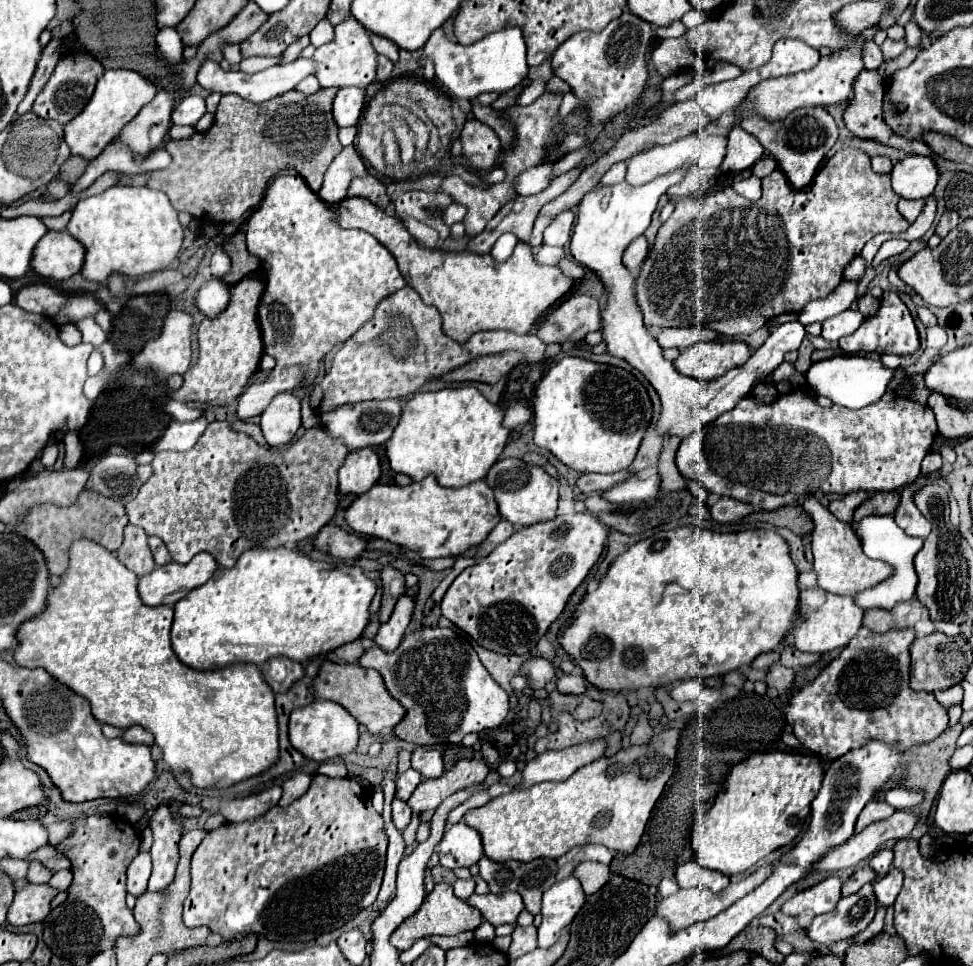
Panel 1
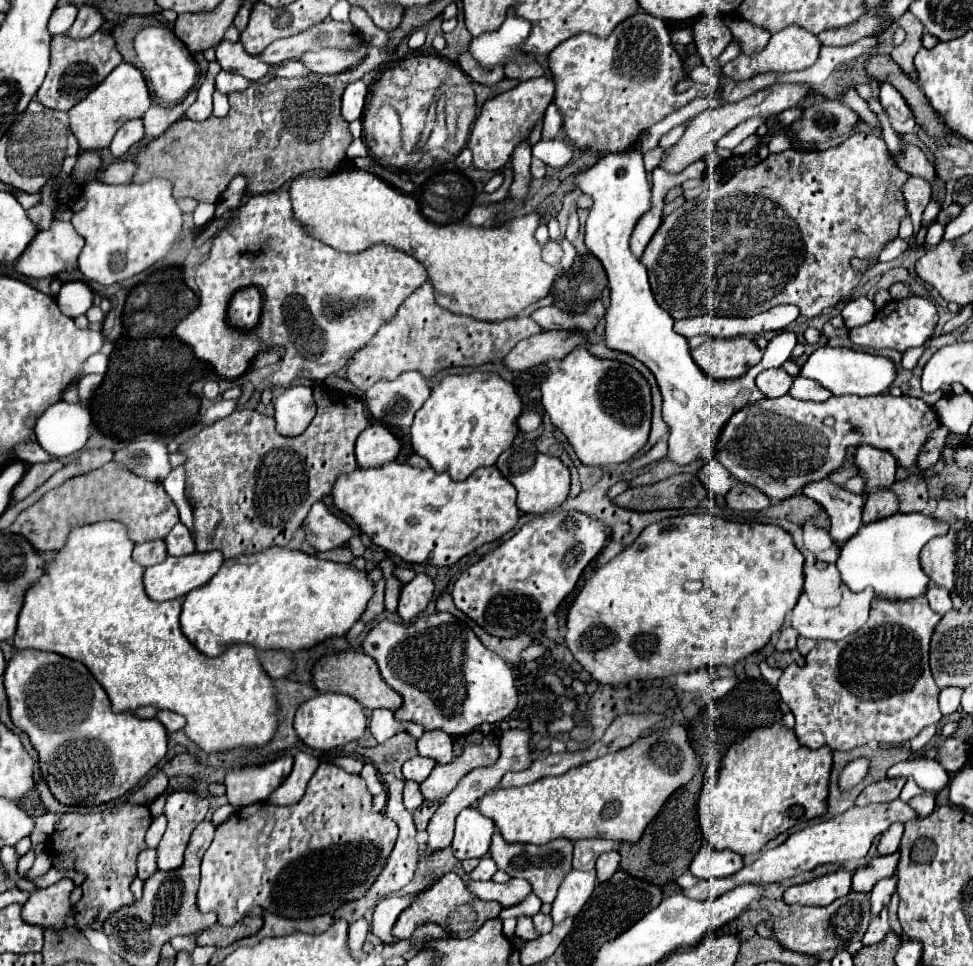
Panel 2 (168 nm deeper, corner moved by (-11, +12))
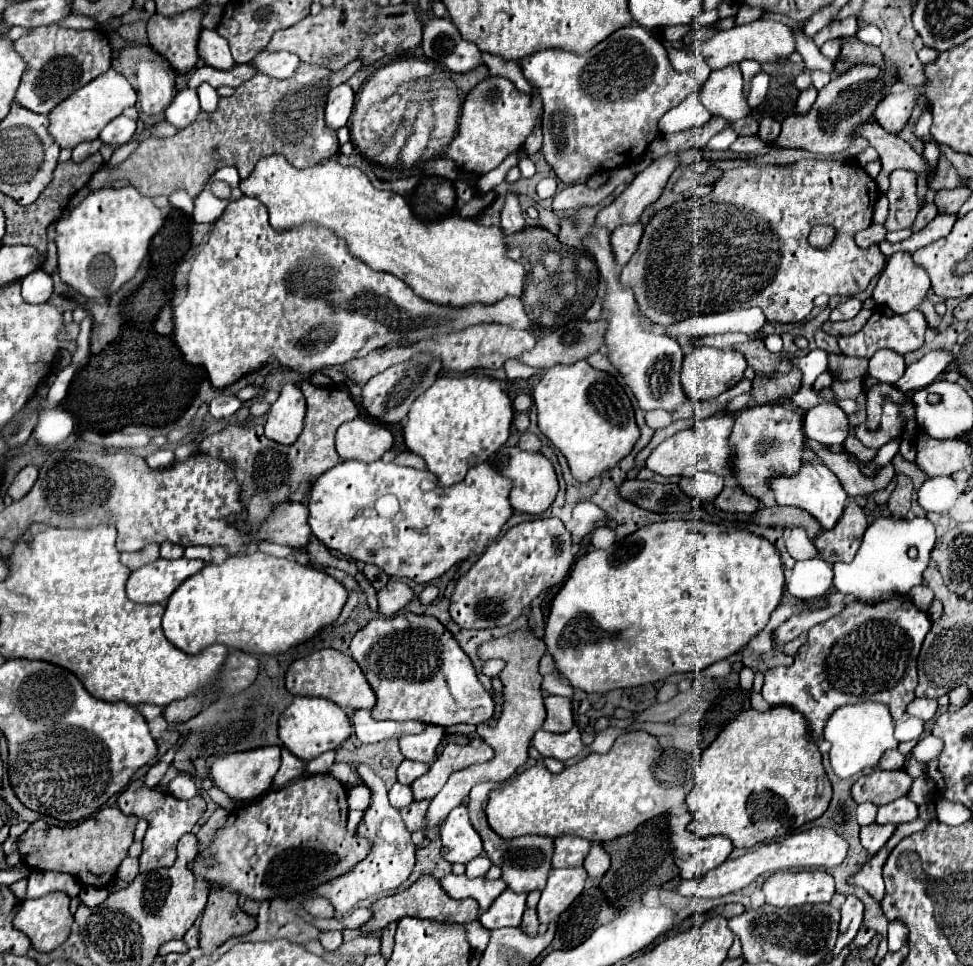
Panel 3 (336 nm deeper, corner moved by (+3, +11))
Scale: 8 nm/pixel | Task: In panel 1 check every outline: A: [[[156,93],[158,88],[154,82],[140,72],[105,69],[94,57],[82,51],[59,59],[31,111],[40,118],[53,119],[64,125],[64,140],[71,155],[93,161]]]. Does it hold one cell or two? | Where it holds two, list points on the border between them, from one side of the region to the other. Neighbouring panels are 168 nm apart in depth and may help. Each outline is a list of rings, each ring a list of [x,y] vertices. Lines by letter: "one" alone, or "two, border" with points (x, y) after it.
A: two, border (105, 69), (97, 79), (93, 94), (83, 110), (64, 125)

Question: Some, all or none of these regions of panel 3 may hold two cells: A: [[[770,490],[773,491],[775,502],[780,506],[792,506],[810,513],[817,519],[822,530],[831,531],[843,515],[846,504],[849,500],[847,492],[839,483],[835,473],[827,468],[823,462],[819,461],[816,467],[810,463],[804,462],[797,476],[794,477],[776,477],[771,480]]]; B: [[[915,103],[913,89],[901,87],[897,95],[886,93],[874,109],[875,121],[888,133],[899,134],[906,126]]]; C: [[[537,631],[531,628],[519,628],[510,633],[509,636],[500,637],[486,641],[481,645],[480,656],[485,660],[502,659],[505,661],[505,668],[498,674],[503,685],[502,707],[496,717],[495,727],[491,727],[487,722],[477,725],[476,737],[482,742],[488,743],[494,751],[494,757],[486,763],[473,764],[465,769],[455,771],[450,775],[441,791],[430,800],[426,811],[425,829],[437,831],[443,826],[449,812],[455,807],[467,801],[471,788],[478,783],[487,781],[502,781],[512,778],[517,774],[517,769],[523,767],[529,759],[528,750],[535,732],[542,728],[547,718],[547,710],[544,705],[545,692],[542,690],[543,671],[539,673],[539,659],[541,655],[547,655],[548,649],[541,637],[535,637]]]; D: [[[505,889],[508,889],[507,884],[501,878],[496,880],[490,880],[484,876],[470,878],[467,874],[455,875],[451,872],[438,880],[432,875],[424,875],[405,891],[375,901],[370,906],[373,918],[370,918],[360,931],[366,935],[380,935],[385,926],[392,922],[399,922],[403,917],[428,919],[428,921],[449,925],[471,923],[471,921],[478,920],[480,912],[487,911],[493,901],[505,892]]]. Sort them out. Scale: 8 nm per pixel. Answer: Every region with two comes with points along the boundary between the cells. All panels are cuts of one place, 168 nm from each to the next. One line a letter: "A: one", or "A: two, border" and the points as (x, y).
A: one
B: one
C: one
D: two, border (440, 880), (440, 886), (452, 898), (472, 898), (478, 904), (480, 911)

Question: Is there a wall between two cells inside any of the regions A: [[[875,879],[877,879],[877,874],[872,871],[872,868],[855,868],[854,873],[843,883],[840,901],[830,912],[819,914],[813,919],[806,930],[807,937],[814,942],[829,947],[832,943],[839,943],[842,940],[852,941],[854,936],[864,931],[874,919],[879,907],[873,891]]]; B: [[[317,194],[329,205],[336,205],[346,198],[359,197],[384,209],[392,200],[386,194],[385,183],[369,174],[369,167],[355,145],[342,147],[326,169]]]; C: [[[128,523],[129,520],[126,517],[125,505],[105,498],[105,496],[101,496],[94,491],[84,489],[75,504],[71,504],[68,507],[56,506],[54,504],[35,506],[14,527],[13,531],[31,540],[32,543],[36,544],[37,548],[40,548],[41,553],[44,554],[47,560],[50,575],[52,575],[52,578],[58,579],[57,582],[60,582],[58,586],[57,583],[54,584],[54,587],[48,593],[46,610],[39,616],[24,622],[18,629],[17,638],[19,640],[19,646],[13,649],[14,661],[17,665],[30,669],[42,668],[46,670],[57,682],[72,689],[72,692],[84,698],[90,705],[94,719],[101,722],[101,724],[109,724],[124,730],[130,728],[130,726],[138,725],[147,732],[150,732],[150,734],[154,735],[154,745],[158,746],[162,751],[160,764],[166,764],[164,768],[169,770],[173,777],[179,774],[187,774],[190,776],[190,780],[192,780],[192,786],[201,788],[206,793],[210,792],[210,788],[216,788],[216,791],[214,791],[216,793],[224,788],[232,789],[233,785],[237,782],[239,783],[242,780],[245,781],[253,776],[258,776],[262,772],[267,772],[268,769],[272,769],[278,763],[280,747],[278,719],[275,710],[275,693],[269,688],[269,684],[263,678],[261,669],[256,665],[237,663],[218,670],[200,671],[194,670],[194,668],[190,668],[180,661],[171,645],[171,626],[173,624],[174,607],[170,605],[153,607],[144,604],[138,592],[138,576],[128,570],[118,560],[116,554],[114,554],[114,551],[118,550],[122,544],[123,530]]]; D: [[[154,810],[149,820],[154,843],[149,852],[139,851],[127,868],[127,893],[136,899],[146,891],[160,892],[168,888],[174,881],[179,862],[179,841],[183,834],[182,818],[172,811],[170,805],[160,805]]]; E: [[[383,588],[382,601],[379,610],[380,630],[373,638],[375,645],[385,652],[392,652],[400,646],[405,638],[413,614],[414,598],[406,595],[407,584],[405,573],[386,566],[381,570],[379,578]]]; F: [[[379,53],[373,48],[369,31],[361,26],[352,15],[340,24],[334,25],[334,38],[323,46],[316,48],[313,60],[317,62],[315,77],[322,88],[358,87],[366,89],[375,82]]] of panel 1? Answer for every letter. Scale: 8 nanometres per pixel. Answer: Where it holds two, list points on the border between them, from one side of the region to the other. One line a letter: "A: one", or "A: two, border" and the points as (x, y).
A: two, border (872, 883), (867, 882), (855, 892), (842, 898)
B: two, border (368, 173), (354, 177), (351, 180), (347, 187), (346, 197)
C: two, border (113, 551), (91, 539), (78, 539), (68, 549), (67, 568), (57, 578)
D: two, border (149, 852), (151, 870), (146, 885), (147, 890)
E: two, border (405, 595), (402, 595), (395, 602), (389, 618), (382, 624)
F: one

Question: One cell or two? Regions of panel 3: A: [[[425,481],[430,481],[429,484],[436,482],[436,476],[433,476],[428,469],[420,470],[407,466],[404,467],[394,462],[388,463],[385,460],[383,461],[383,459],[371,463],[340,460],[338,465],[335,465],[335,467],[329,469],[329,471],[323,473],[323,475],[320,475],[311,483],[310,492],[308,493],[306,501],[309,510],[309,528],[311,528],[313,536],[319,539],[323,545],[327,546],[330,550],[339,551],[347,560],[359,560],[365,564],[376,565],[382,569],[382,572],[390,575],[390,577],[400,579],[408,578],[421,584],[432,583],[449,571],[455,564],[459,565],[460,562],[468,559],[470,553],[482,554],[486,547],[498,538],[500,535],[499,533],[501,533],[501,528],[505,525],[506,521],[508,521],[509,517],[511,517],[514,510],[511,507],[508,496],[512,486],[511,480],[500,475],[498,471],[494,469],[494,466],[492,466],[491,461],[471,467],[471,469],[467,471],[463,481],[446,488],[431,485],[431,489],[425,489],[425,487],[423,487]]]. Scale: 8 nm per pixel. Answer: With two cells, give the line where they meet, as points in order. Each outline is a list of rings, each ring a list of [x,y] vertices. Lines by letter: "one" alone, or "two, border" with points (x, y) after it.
A: one

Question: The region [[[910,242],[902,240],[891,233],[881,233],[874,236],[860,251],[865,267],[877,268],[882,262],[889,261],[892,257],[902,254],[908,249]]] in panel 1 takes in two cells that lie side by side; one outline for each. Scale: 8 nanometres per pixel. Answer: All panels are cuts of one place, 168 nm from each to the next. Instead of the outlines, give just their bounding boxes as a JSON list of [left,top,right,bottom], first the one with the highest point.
[[859,233,896,267],[872,237,910,269]]

